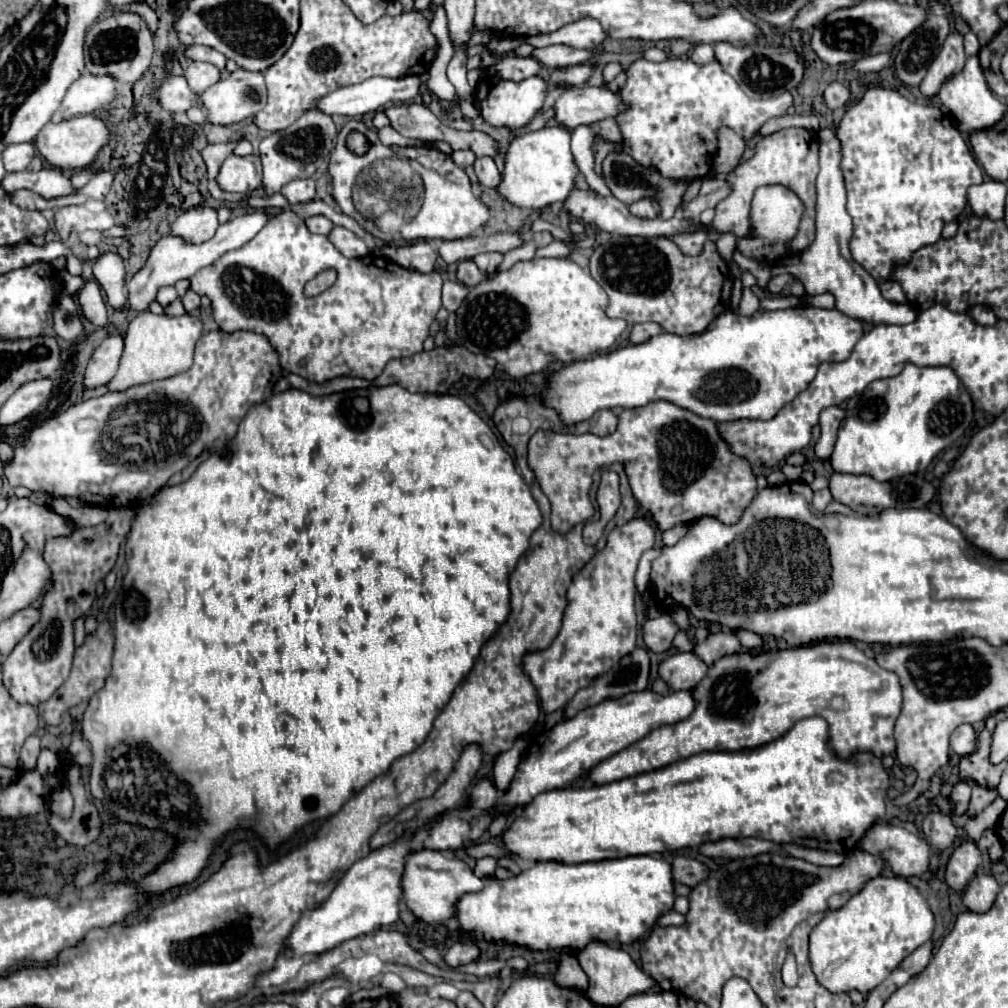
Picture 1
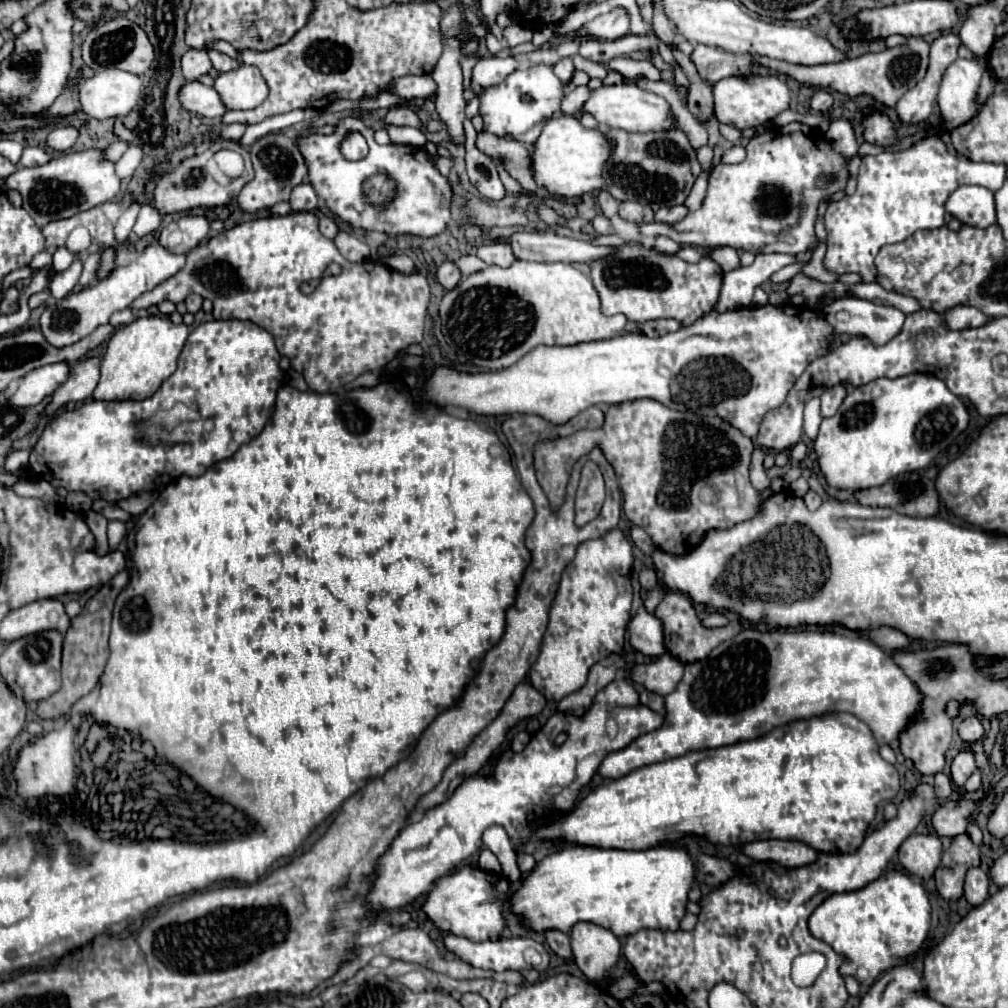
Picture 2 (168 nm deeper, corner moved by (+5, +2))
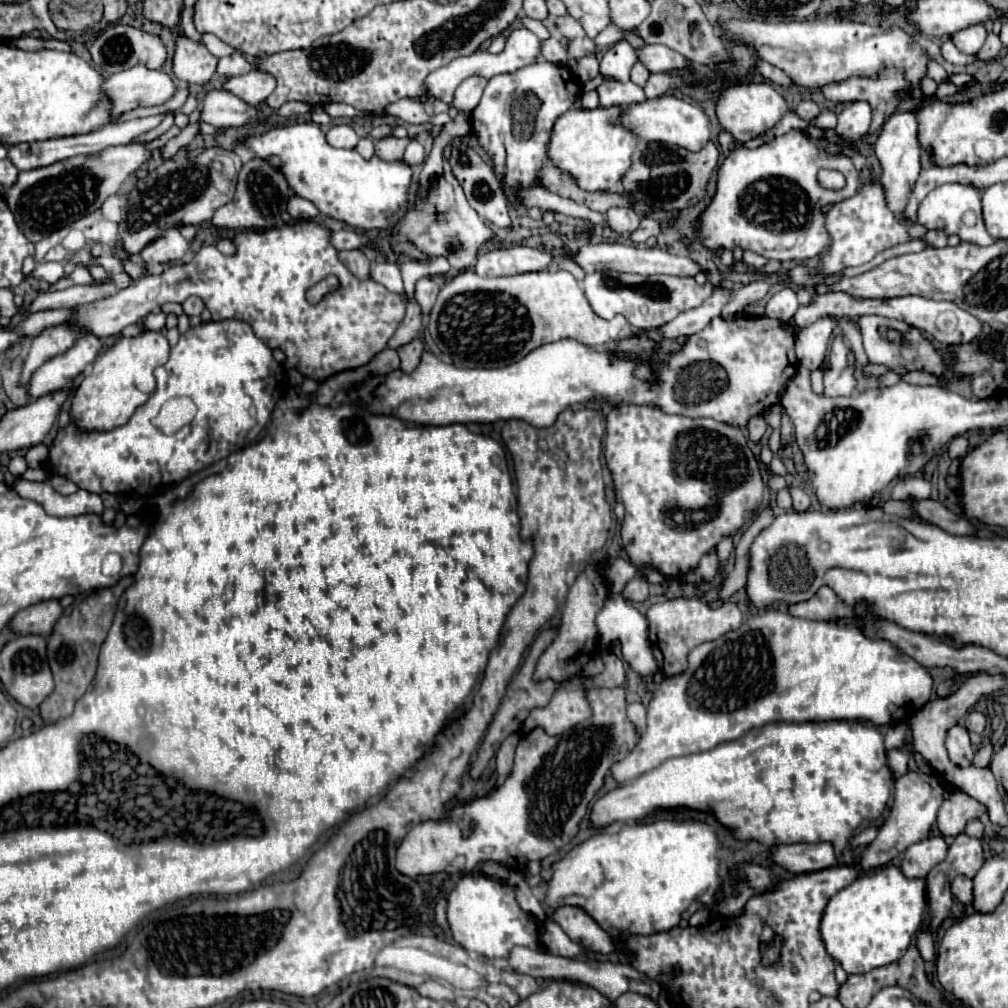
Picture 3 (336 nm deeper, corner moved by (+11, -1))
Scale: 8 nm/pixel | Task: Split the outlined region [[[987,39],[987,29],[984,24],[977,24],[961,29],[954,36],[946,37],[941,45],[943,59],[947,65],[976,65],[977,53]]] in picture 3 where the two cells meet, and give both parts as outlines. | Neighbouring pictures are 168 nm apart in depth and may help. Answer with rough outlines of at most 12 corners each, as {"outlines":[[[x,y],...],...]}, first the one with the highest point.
{"outlines":[[[984,24],[972,25],[950,38],[956,49],[976,56],[987,39]],[[950,37],[941,52],[948,66],[972,65],[977,58],[956,49]]]}

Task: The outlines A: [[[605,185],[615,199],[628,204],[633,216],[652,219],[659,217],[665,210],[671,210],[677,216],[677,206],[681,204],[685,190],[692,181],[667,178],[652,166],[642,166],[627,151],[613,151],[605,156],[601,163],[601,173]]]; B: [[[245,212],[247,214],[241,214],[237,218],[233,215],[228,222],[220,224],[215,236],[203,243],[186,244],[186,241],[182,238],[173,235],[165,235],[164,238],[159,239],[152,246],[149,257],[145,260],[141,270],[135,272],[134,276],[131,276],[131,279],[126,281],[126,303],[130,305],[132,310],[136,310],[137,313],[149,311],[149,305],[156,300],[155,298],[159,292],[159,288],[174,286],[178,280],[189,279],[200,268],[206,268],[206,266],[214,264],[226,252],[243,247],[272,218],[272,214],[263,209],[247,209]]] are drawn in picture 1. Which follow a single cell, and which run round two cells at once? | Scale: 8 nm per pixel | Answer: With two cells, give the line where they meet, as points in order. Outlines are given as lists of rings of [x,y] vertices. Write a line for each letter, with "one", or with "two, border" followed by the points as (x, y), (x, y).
A: two, border (628, 205), (642, 197), (648, 197), (658, 204), (660, 211)
B: one

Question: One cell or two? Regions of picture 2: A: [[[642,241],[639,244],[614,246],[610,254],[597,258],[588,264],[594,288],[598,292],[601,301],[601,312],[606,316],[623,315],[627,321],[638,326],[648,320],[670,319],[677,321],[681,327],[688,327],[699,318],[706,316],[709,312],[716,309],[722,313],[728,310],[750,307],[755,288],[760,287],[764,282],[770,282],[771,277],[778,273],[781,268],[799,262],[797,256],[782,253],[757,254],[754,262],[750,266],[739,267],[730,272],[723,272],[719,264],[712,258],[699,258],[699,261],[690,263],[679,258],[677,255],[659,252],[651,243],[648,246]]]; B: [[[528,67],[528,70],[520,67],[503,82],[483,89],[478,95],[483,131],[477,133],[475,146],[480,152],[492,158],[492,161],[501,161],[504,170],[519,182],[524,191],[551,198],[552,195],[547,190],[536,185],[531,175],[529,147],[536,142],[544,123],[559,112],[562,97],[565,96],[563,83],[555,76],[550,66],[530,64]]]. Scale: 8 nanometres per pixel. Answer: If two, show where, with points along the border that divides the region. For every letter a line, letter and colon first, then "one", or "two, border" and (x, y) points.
A: two, border (725, 273), (722, 276), (715, 308)
B: two, border (483, 131), (512, 137), (517, 141), (523, 142), (528, 147)

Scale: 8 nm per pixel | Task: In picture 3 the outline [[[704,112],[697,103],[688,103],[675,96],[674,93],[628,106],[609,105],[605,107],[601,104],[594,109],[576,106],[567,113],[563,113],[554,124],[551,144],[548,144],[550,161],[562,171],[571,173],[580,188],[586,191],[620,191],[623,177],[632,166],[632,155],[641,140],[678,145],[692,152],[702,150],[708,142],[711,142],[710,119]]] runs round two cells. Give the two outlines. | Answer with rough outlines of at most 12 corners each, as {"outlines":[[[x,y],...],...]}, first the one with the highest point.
{"outlines":[[[674,93],[625,106],[640,141],[692,152],[711,142],[705,111]],[[625,105],[576,106],[550,161],[586,191],[620,191],[640,144]]]}

